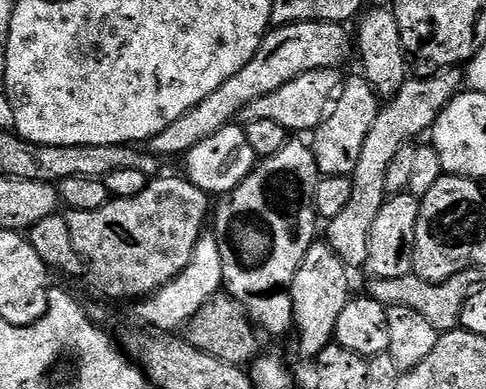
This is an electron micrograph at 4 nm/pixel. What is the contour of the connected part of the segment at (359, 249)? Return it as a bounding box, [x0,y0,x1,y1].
[327,68,466,270]

